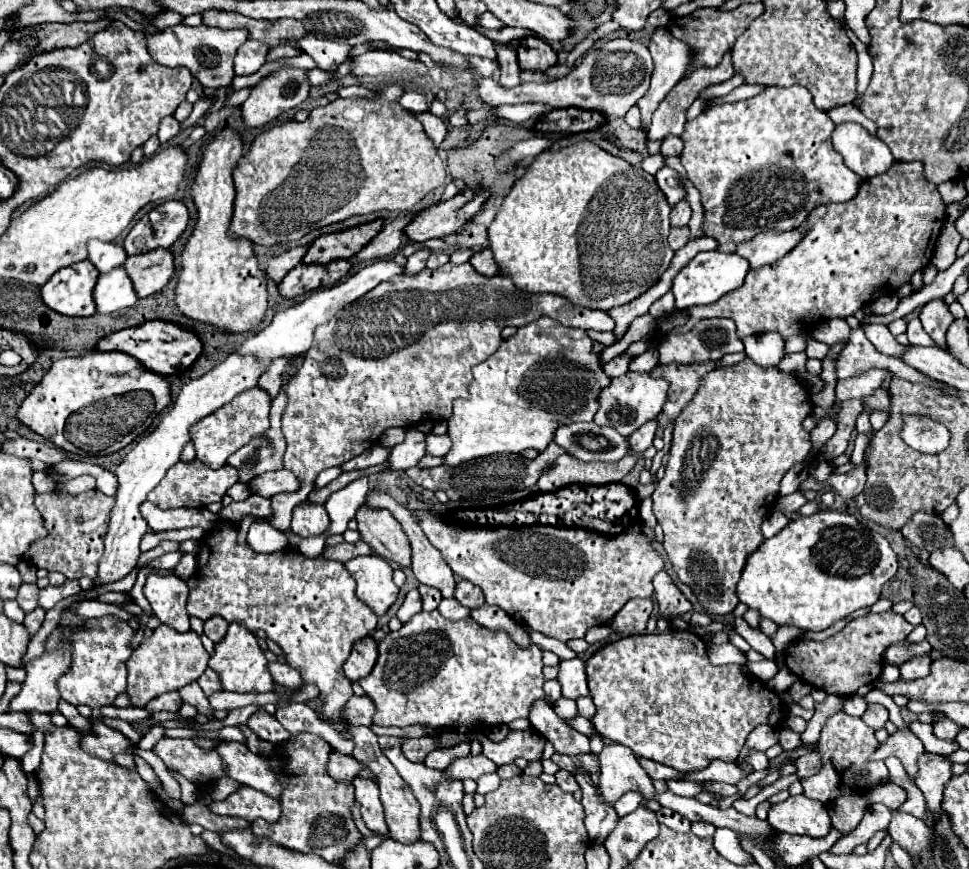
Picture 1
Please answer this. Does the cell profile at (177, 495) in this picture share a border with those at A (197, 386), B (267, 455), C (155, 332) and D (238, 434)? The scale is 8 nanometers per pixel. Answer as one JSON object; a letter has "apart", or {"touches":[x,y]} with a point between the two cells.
{"A":{"touches":[162,477]},"B":{"touches":[236,470]},"C":"apart","D":{"touches":[207,465]}}

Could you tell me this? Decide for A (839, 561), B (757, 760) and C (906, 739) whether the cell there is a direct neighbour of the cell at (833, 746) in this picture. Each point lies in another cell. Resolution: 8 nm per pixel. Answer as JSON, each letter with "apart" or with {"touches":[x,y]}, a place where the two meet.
{"A":"apart","B":"apart","C":{"touches":[872,753]}}

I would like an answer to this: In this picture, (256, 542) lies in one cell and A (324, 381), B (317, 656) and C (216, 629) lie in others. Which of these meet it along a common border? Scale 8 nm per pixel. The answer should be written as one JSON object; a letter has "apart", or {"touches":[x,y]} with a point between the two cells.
{"A":{"touches":[275,528]},"B":{"touches":[266,553]},"C":"apart"}

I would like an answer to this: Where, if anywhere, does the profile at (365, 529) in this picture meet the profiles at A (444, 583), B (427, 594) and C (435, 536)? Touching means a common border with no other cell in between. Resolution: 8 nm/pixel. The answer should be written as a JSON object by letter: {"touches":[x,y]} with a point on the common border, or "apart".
{"A":{"touches":[399,523]},"B":"apart","C":"apart"}

